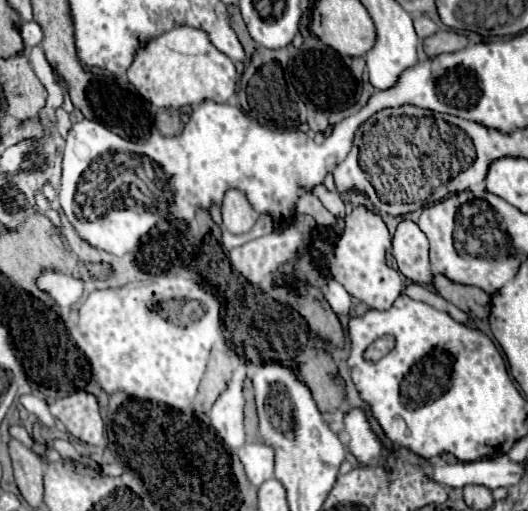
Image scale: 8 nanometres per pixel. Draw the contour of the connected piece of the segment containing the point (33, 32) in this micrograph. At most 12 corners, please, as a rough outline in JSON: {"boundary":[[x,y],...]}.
{"boundary":[[23,23],[21,33],[27,47],[37,47],[43,39],[41,25]]}

